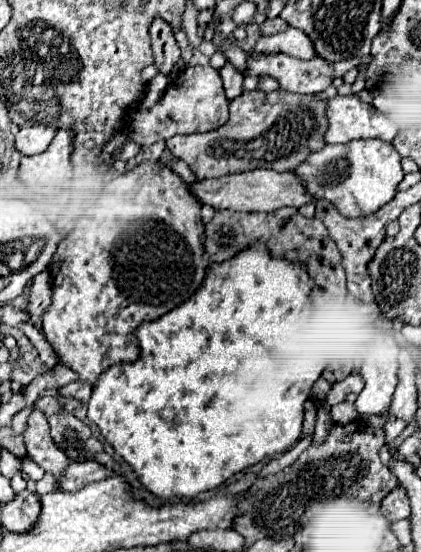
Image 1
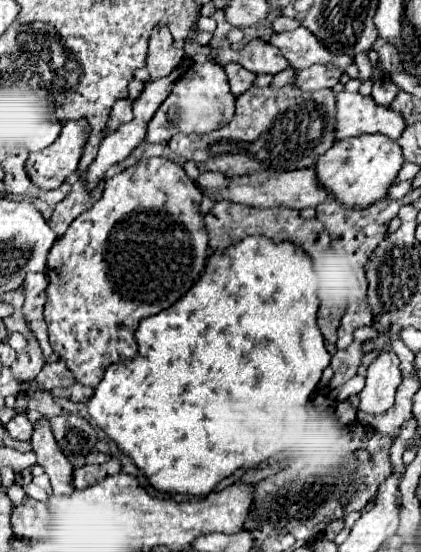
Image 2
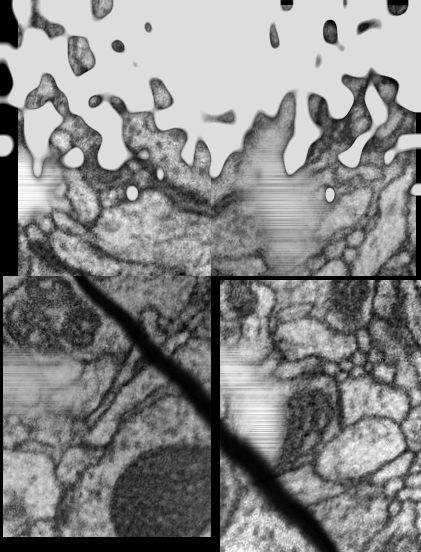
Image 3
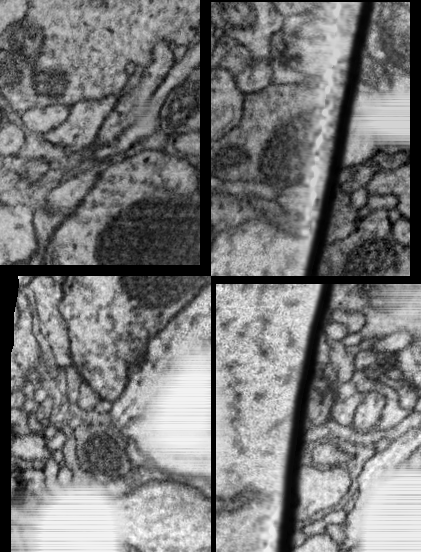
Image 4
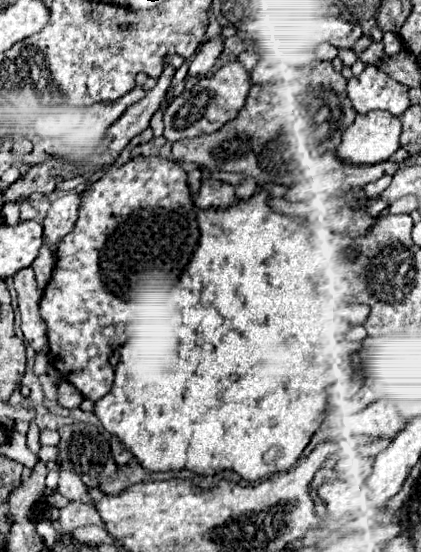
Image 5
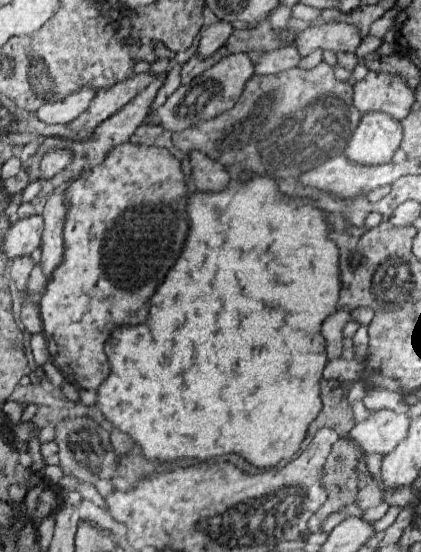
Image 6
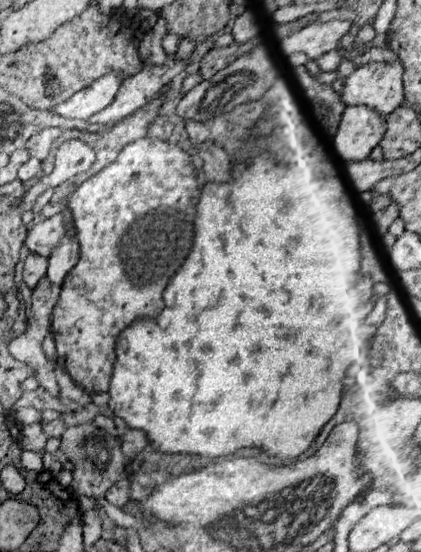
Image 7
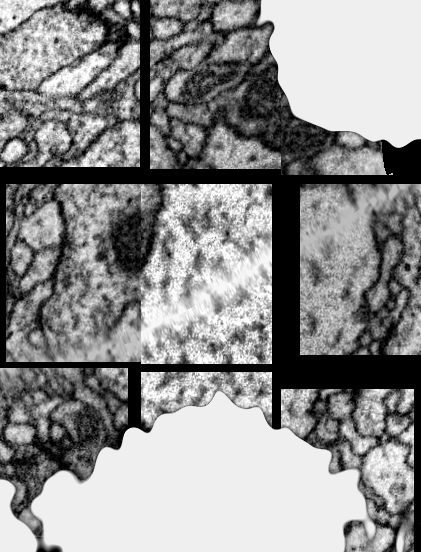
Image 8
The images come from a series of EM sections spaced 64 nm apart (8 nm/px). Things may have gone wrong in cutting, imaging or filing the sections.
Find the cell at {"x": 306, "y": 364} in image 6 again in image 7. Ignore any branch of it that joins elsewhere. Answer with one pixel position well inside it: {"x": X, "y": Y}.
{"x": 256, "y": 349}

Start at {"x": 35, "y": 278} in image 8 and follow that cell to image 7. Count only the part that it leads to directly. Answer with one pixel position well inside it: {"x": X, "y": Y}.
{"x": 66, "y": 257}

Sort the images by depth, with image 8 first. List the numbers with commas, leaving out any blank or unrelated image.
8, 7, 6, 5, 4, 3, 2, 1

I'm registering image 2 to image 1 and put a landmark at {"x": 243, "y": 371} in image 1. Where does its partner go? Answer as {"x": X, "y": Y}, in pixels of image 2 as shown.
{"x": 243, "y": 371}

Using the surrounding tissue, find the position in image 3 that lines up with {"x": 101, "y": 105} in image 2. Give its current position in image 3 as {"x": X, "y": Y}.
{"x": 119, "y": 348}

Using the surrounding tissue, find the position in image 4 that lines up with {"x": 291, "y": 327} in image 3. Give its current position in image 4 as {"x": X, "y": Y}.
{"x": 295, "y": 45}

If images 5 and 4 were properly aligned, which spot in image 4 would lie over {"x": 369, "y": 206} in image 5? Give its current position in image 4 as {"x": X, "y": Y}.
{"x": 342, "y": 205}

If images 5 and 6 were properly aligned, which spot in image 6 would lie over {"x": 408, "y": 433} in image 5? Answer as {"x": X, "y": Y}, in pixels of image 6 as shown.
{"x": 410, "y": 440}

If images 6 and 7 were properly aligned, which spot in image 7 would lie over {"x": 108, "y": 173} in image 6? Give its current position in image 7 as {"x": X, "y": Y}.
{"x": 123, "y": 174}

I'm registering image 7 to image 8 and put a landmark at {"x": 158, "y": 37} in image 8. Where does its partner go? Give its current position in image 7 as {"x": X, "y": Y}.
{"x": 177, "y": 47}

